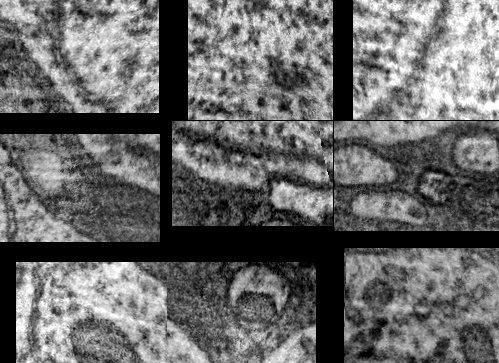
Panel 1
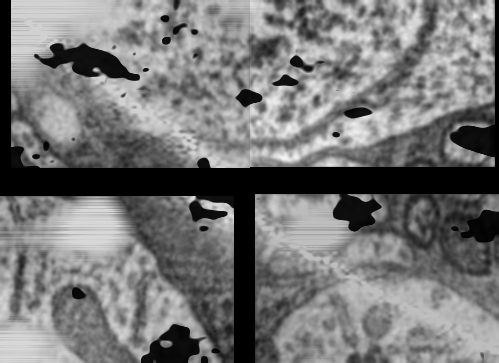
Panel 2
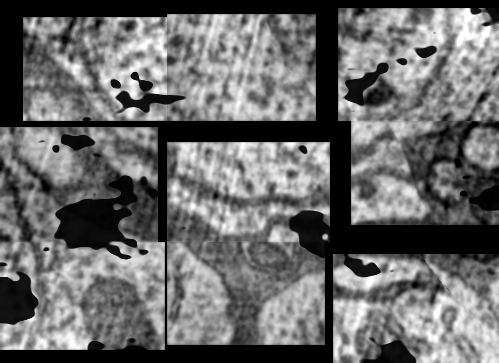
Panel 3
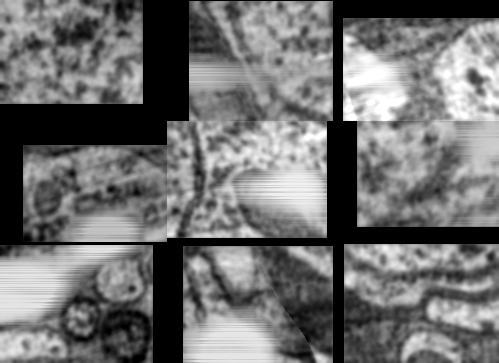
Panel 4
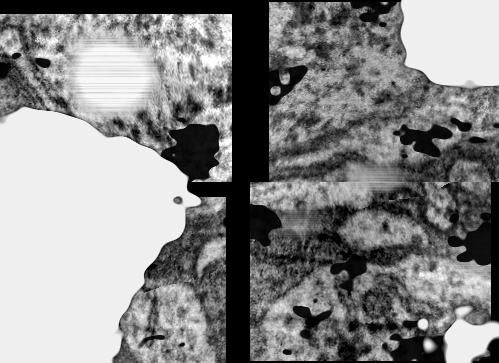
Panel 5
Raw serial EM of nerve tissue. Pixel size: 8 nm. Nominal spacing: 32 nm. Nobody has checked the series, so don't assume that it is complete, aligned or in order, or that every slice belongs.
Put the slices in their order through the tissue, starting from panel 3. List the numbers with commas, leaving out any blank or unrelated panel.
3, 5, 4, 2, 1

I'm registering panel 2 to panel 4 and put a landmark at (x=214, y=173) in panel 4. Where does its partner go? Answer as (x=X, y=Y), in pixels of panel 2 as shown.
(x=35, y=286)

